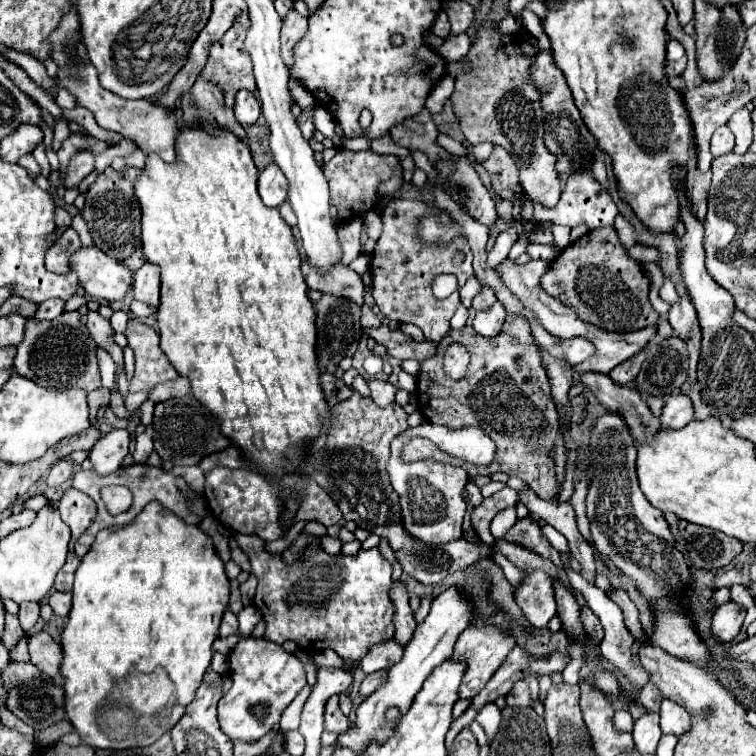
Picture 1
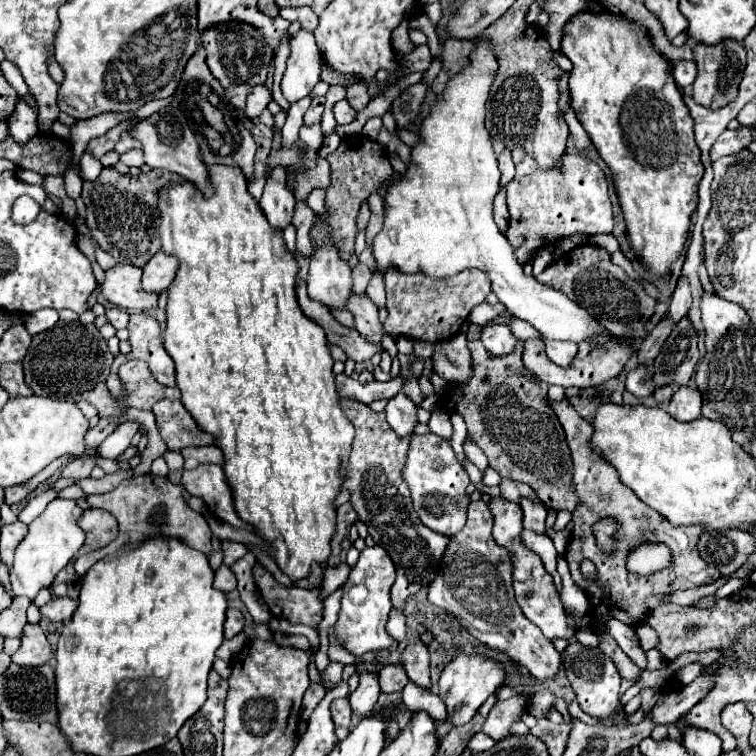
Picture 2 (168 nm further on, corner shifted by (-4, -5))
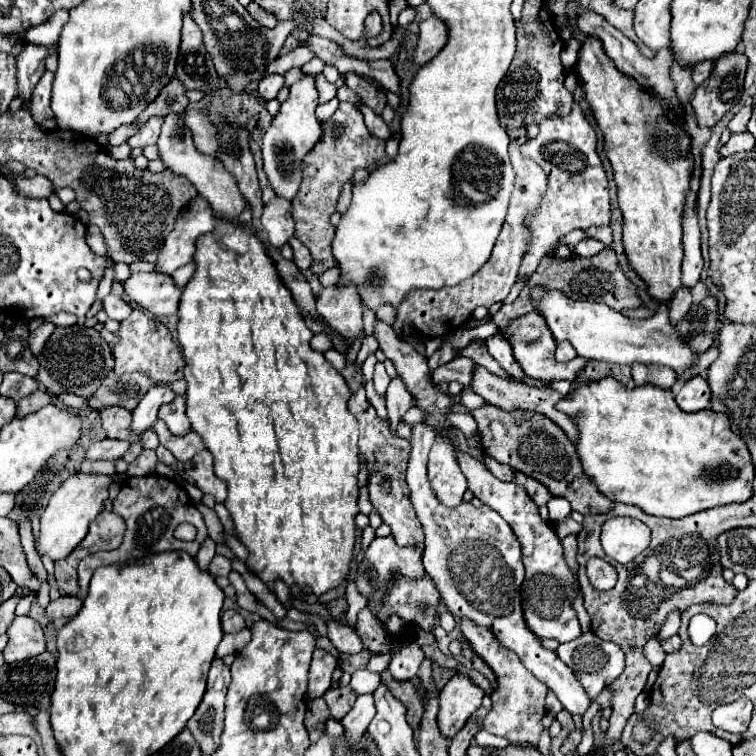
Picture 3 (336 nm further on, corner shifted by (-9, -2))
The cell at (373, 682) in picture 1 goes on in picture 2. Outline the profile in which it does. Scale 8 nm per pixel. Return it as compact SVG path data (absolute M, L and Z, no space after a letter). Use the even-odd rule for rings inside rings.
M385 665L379 671L379 683L381 683L383 693L401 691L407 685L407 681L409 681L409 677L401 665Z

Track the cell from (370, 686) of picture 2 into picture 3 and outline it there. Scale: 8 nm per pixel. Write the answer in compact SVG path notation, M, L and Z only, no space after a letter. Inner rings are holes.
M372 694L358 696L354 708L340 720L340 724L344 728L344 738L346 738L346 748L348 750L356 750L356 746L360 744L362 734L368 728L374 714L376 714L376 706L374 706Z

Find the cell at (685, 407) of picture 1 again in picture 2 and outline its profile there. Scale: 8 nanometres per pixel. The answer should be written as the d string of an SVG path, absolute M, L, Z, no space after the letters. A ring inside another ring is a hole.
M679 387L667 405L667 413L683 423L695 421L701 417L701 393L697 389Z

